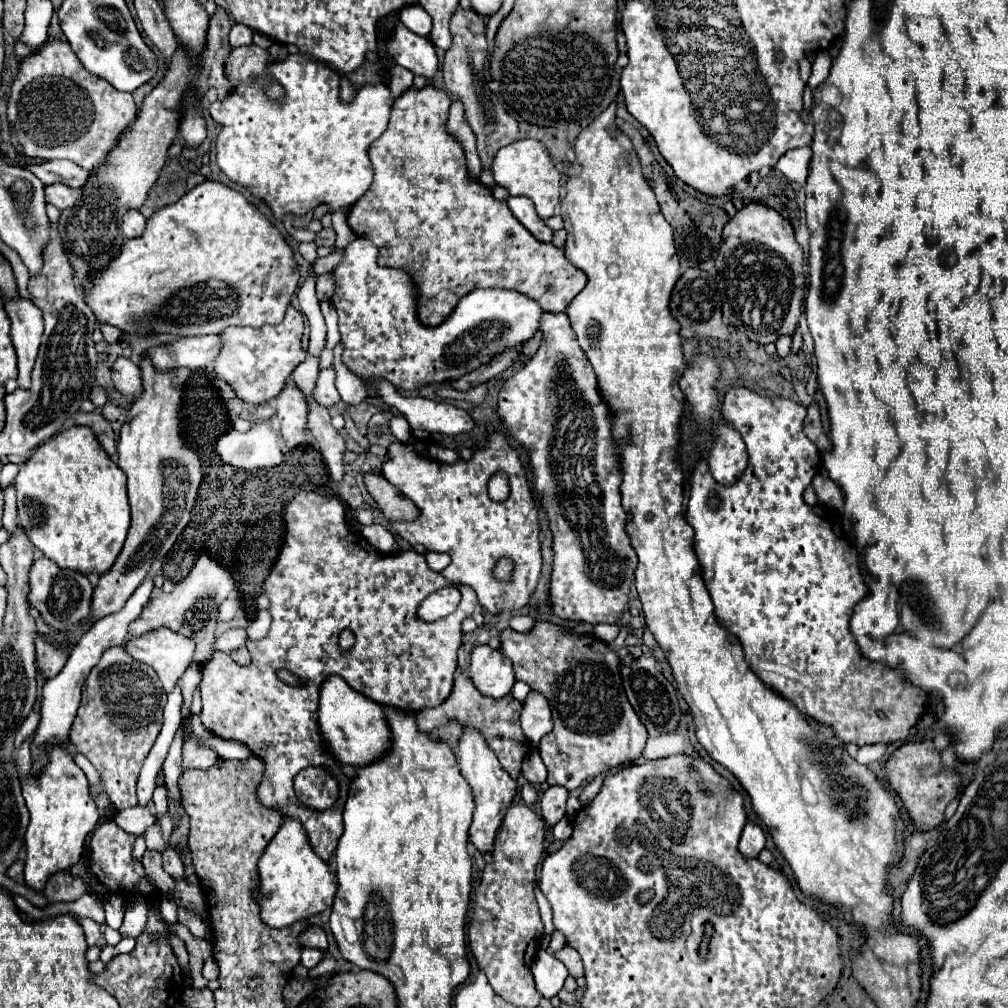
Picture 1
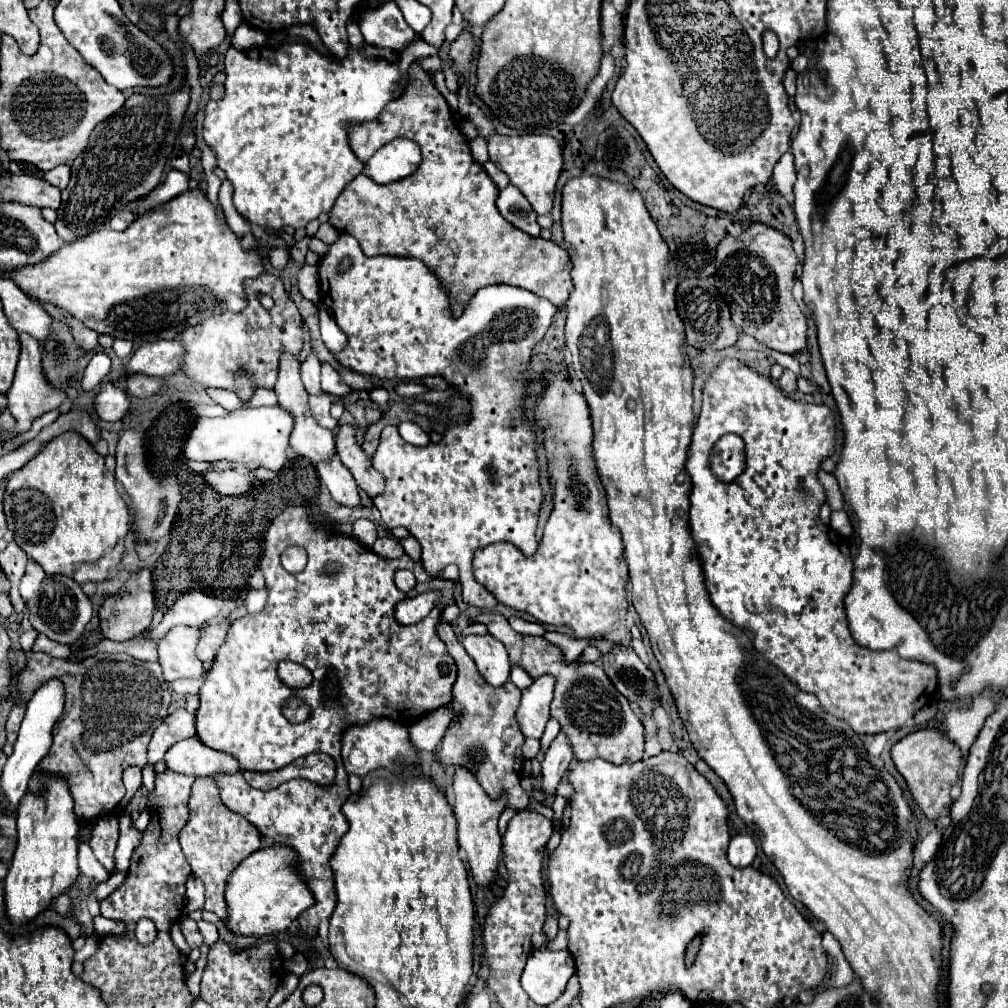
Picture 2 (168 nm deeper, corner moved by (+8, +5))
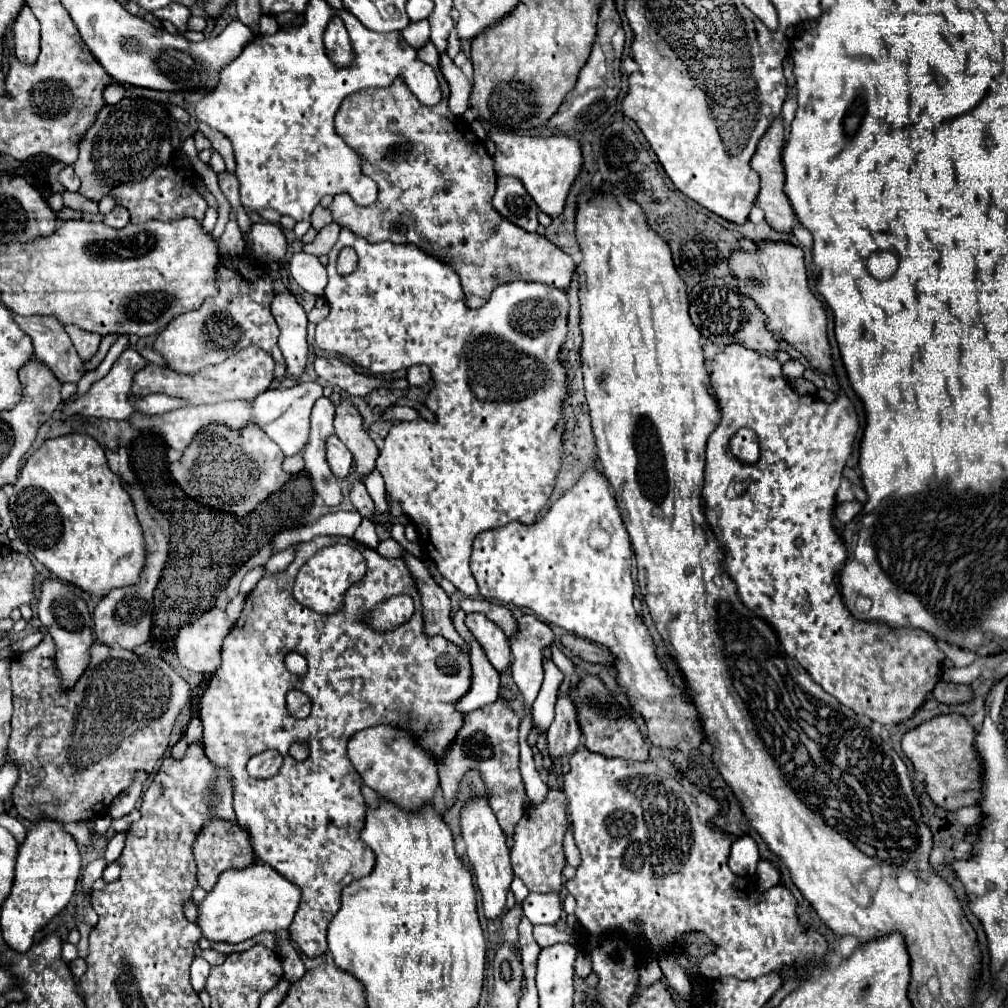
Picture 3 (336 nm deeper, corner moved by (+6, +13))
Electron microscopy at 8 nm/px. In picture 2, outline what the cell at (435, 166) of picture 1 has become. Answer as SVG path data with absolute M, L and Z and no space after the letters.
M412 63L408 73L410 73L410 85L406 93L390 101L376 119L366 123L352 123L348 127L348 143L360 161L368 161L382 145L390 143L392 139L406 137L420 145L422 163L410 177L404 177L388 185L378 185L364 175L354 177L352 183L346 185L346 189L340 193L340 197L334 203L334 209L330 211L330 225L336 227L340 233L354 235L362 251L370 257L398 255L398 257L420 259L432 273L436 273L436 277L448 289L454 317L460 317L464 313L468 301L474 297L478 289L498 283L532 291L552 301L556 307L564 307L572 291L572 279L570 279L572 263L568 253L552 241L544 241L540 237L534 239L526 233L520 233L520 229L508 225L508 221L504 221L504 217L496 213L494 203L496 203L498 187L492 183L484 167L472 159L468 139L460 131L446 99L436 91L432 83L432 75L424 71L418 63Z

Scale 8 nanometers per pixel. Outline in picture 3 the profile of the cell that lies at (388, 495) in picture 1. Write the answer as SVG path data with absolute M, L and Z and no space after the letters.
M342 401L336 405L336 437L350 449L354 457L354 473L358 477L368 477L376 469L376 457L378 449L370 435L362 427L362 417L358 409L350 401Z

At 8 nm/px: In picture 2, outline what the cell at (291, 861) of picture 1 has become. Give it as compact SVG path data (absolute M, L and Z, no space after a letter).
M274 845L264 847L250 857L246 857L226 881L226 909L228 917L224 925L242 937L264 937L272 933L286 931L288 925L308 907L314 905L314 897L308 887L304 887L298 869L292 867L296 853L290 847Z

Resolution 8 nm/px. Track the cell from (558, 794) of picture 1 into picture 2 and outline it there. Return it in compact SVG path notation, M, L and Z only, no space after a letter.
M560 731L558 737L546 749L542 759L542 791L546 795L556 795L556 785L560 783L564 773L570 769L572 759L574 759L572 745L568 737Z

